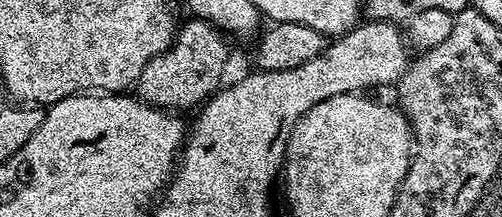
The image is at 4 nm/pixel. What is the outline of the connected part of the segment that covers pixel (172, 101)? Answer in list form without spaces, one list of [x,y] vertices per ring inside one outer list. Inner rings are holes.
[[[189,19],[177,30],[173,46],[151,59],[139,75],[135,86],[136,96],[149,105],[166,111],[182,111],[205,104],[226,80],[225,68],[229,65],[229,45],[226,34],[208,21]]]

